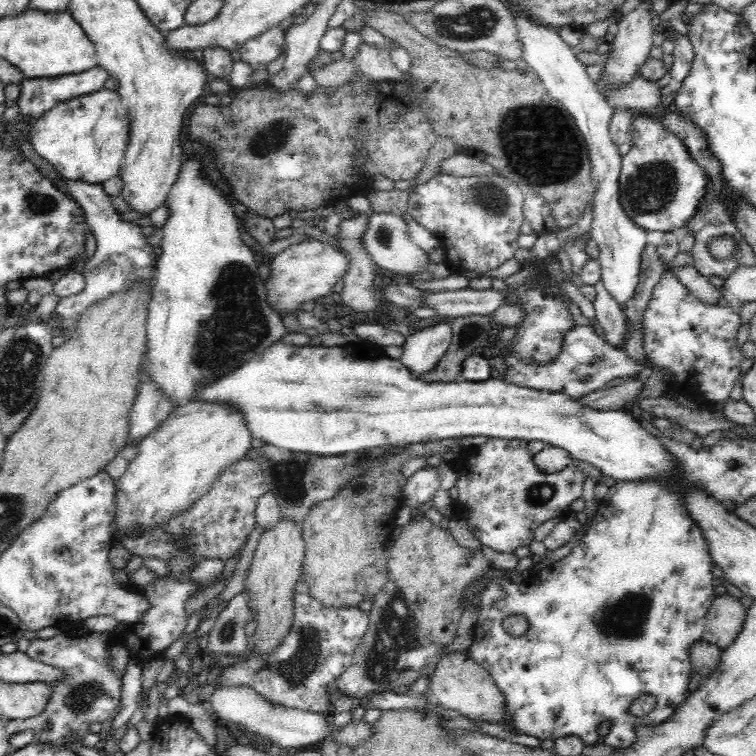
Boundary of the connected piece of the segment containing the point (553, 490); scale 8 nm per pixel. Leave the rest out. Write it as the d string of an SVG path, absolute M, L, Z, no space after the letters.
M490 438L490 440L481 446L472 446L468 448L464 448L462 450L463 456L459 456L455 464L453 465L454 471L458 473L458 480L456 480L457 488L459 490L459 497L455 500L455 515L460 517L468 523L468 527L474 536L480 540L480 542L488 548L495 550L496 552L502 552L506 554L513 554L516 548L520 548L520 546L526 546L533 539L533 532L540 526L543 522L546 521L556 521L558 518L563 518L572 513L570 509L570 504L574 502L574 500L578 500L580 496L582 496L582 486L584 486L584 481L586 480L586 476L582 471L576 467L572 462L564 468L560 473L553 474L540 474L538 470L535 469L535 464L533 463L533 457L526 450L527 441L519 441L519 440L510 440L510 439L500 439L500 438Z

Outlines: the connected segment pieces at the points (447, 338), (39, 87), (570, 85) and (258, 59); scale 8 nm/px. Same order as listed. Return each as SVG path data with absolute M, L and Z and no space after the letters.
M439 323L405 338L402 365L414 378L430 375L448 350L452 338L451 326Z
M96 66L83 73L67 74L56 78L39 78L26 79L21 86L21 98L16 102L20 106L20 114L25 119L37 120L41 118L48 110L59 103L82 97L85 95L95 94L97 91L102 91L107 84L111 74L100 66Z
M511 9L514 21L518 25L518 35L524 47L524 60L535 71L550 98L560 103L574 120L576 129L582 134L588 161L590 161L590 178L593 188L591 200L591 240L597 243L601 279L610 296L623 304L633 295L638 282L639 264L642 249L647 242L646 232L640 229L624 212L620 203L620 174L622 157L619 148L609 134L611 117L614 109L600 94L597 84L586 75L586 65L582 64L562 39L558 30L550 26L538 26L521 12Z
M276 26L247 40L238 48L241 60L250 64L256 70L250 88L264 87L265 66L279 54L280 46L285 41L283 38L280 27Z

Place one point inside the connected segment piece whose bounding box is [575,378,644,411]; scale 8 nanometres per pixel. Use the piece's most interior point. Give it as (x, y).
(608, 398)

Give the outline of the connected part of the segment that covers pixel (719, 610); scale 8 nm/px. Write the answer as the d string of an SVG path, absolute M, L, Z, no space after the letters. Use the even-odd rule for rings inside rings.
M717 598L706 616L707 628L703 635L704 642L724 652L743 630L746 614L740 599Z

